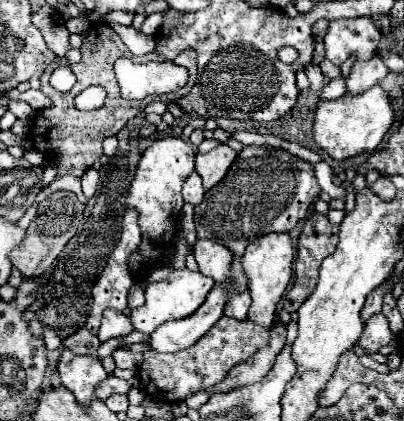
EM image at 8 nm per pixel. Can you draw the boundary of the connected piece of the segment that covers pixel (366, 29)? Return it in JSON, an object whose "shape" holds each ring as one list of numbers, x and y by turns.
{"shape":[[364,16,364,18,350,18,350,20,332,20,330,26,328,26,328,32,324,36,326,58,332,64,336,64,336,66,342,66,342,62,348,56,356,56,358,60,370,60,376,54,380,38,382,38,382,34,380,34,378,26,368,16]]}

